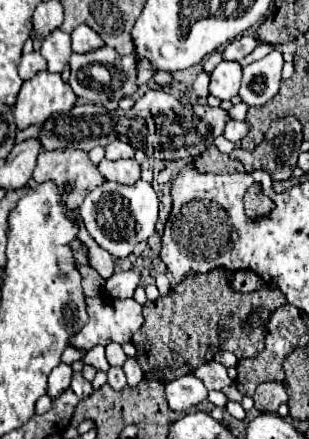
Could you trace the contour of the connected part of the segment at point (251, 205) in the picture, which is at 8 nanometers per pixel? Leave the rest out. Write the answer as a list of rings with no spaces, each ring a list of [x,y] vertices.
[[[258,183],[250,185],[248,191],[246,191],[246,195],[248,197],[244,197],[244,207],[246,207],[246,215],[250,215],[250,217],[266,215],[274,207],[274,203],[270,201],[270,197],[266,197],[262,193],[262,189],[260,189]]]

